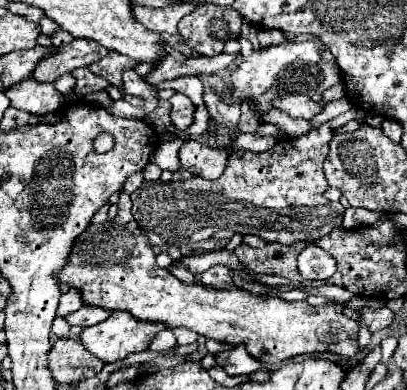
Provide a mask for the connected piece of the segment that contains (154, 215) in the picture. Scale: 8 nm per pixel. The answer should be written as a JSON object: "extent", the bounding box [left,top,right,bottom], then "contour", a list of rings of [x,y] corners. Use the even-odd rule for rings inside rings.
{"extent":[131,123,345,247],"contour":[[[325,123],[325,125],[321,125],[319,129],[309,131],[309,133],[303,135],[303,137],[297,137],[297,139],[281,139],[281,141],[277,141],[277,145],[275,145],[273,149],[269,149],[269,151],[265,151],[265,153],[253,153],[253,151],[243,151],[243,149],[241,149],[241,151],[237,151],[237,153],[233,153],[233,155],[229,157],[229,163],[227,163],[223,175],[221,175],[219,179],[215,179],[215,181],[209,181],[209,179],[203,179],[203,177],[189,177],[189,179],[185,179],[185,181],[169,181],[169,183],[163,183],[163,181],[143,181],[143,185],[141,185],[137,191],[131,193],[133,217],[135,217],[135,221],[139,223],[141,231],[149,237],[149,243],[151,243],[151,245],[159,245],[159,247],[169,247],[169,245],[181,247],[181,245],[189,245],[191,241],[193,241],[193,243],[199,243],[199,241],[209,239],[209,237],[211,237],[215,231],[219,231],[219,229],[229,229],[229,231],[233,231],[233,233],[243,233],[243,235],[257,235],[257,237],[261,237],[261,239],[265,239],[265,241],[269,241],[269,243],[283,243],[283,245],[291,245],[291,243],[295,243],[295,241],[305,241],[305,243],[317,241],[317,239],[329,235],[337,225],[341,225],[341,213],[345,213],[345,209],[343,209],[341,203],[333,203],[333,201],[329,201],[329,199],[323,197],[323,193],[329,189],[329,185],[327,185],[327,181],[325,181],[325,175],[323,175],[323,161],[325,161],[325,153],[329,153],[329,141],[331,141],[331,137],[333,137],[333,129]]]}

